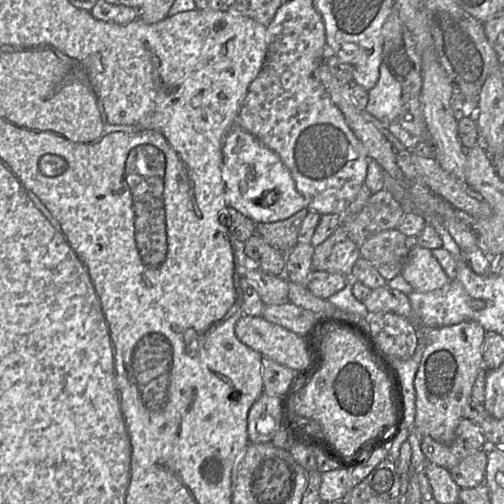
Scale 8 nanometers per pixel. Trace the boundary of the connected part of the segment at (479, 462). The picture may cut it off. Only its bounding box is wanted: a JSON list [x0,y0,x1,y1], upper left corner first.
[449,450,487,488]

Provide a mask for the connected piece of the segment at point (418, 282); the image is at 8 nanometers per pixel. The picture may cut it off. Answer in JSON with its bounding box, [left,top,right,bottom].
[400,246,450,292]

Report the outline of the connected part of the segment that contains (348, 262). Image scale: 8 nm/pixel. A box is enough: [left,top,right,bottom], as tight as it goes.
[312,224,360,276]

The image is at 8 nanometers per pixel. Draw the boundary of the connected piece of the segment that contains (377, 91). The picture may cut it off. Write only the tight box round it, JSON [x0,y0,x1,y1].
[365,64,402,123]

